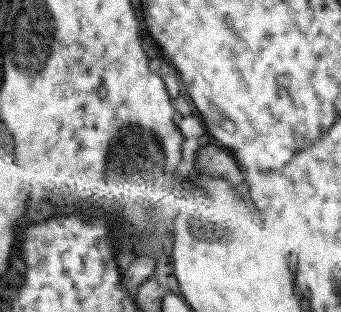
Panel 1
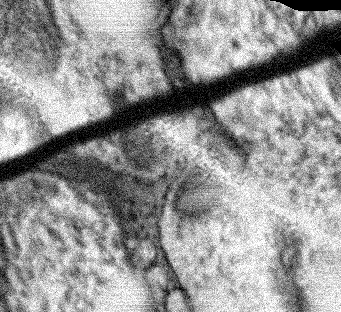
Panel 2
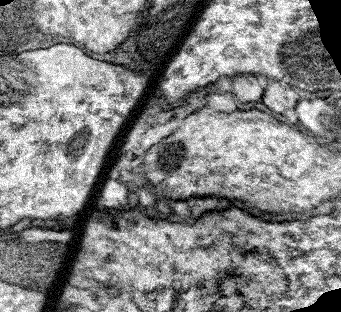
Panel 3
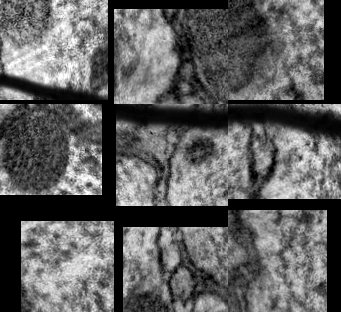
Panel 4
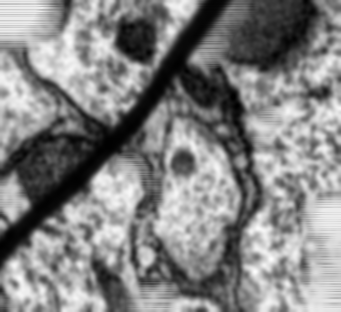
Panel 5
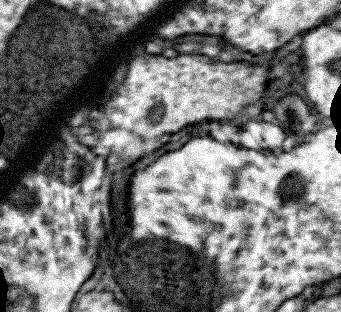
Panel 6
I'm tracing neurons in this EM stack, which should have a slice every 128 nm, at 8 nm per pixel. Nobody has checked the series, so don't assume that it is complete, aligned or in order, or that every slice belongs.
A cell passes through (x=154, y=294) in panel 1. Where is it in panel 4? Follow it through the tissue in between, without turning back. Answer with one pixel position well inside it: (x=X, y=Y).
(x=183, y=282)

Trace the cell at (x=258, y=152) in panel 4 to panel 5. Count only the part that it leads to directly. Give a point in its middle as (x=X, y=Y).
(x=250, y=184)

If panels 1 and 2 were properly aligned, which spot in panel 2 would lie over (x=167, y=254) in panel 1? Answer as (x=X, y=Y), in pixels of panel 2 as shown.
(x=161, y=243)

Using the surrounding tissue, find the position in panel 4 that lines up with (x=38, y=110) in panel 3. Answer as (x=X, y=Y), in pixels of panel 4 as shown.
(x=62, y=46)

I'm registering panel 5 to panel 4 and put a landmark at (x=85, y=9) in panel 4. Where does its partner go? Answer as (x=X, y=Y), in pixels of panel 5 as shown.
(x=103, y=8)

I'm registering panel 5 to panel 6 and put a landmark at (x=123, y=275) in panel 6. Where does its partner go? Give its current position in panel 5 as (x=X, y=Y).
(x=70, y=123)

